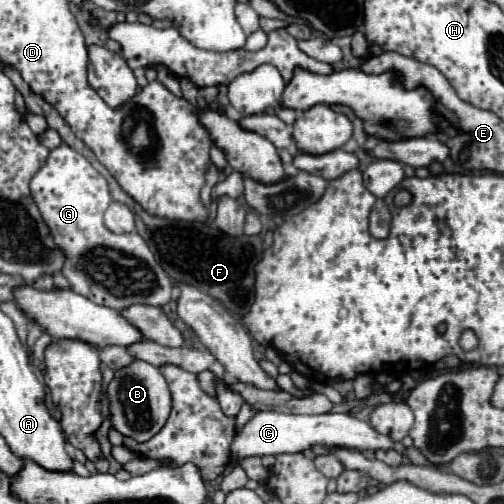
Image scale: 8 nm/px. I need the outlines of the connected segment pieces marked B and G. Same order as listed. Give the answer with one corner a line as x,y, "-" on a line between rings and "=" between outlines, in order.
141,359
131,361
127,367
121,367
115,371
109,387
107,387
107,397
109,397
109,411
111,411
111,423
113,427
137,441
149,441
155,433
161,431
169,417
171,409
171,395
165,377
155,365
149,365
=
65,143
53,149
47,163
31,179
31,195
53,239
67,257
63,275
75,293
117,311
133,303
157,307
169,303
173,281
165,275
161,265
157,265
145,239
137,233
115,235
105,229
103,213
107,203
111,203
111,193
107,181
81,153

